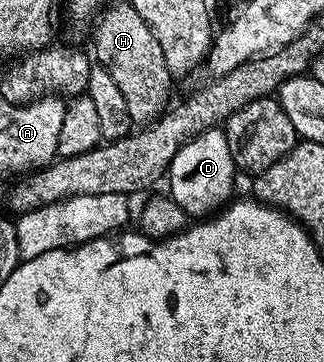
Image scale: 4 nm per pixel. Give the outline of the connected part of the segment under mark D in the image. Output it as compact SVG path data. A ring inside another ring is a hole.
M217 128L197 135L185 143L177 155L173 155L173 163L167 168L165 185L171 188L168 189L169 196L187 212L188 218L203 219L228 204L235 177L237 178L237 170L229 151L227 134L222 128Z

